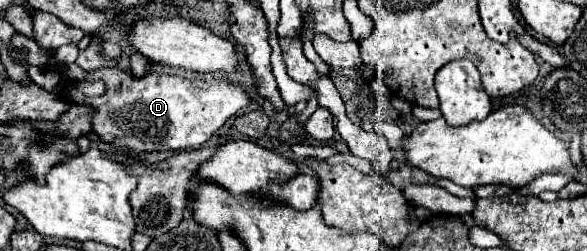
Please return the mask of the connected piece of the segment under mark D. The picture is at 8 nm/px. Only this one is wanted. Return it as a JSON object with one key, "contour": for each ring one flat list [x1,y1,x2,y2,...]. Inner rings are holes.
{"contour":[[96,69,82,81,104,81,104,95,90,99,76,89,68,89,64,99,70,105,92,107,92,133,96,133,100,141,122,147,132,155,198,149,226,123,228,117,250,103,250,97,240,85,230,85,220,79,184,79,166,73,148,73,138,79,122,69]]}

